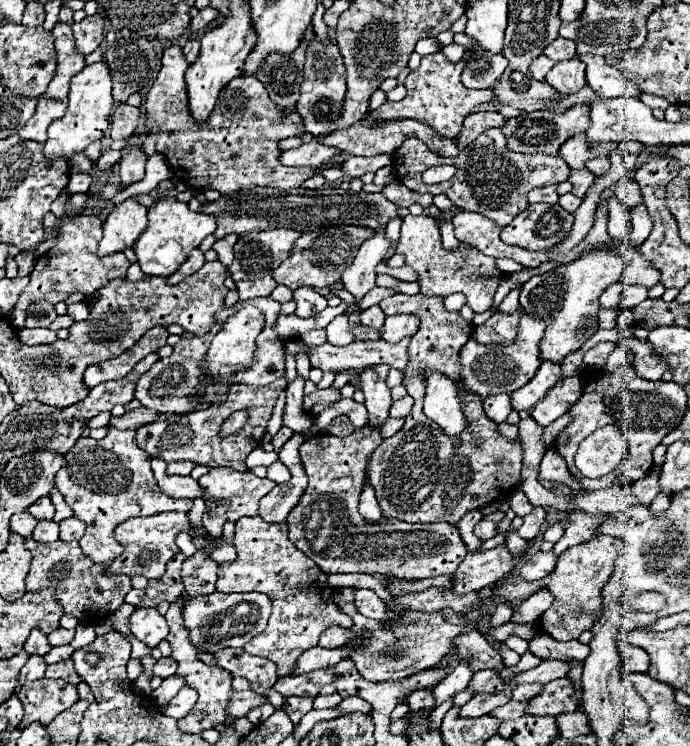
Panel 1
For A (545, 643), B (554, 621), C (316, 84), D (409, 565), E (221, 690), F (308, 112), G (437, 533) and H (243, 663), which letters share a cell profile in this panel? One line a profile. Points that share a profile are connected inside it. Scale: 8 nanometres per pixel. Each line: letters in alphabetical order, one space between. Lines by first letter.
A
B
C F
D G
E
H

